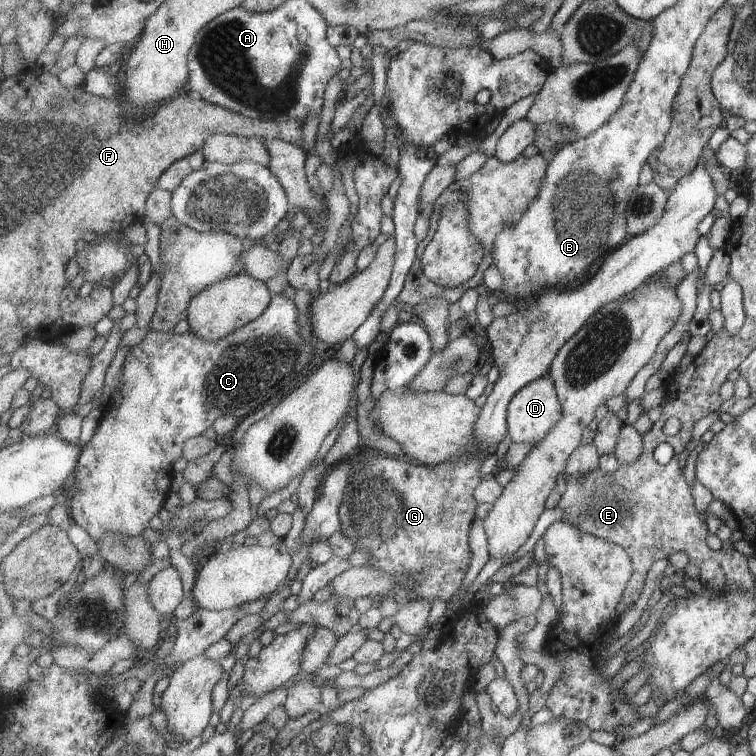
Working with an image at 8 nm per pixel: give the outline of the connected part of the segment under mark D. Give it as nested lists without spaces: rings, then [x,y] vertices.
[[[549,376],[538,378],[519,390],[510,402],[508,409],[510,438],[515,443],[529,442],[535,447],[547,438],[561,418],[563,418],[563,405],[559,400],[554,381]]]

